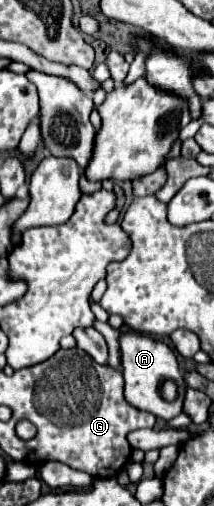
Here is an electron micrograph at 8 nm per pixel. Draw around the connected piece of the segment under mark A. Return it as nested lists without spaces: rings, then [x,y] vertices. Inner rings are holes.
[[[127,329],[127,331],[119,333],[119,351],[121,351],[121,371],[123,371],[123,379],[125,379],[125,399],[133,407],[149,411],[165,421],[179,415],[181,407],[183,407],[183,399],[185,399],[185,381],[183,381],[183,373],[179,369],[179,363],[173,355],[171,347],[149,335]],[[167,379],[177,383],[175,399],[165,399],[161,395],[161,385]]]

